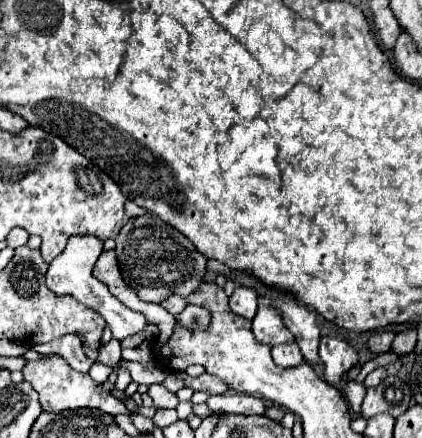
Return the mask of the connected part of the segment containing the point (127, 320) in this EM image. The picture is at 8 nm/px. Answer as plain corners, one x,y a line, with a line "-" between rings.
72,235
70,243
66,243
66,249
62,251
62,255
58,255
50,263
50,269
46,273
46,285
54,293
72,295
84,307
88,307
92,311
98,311
98,315
104,317
104,321
108,323
108,327
112,329
112,335
116,339
126,339
126,337
136,335
136,333
144,333
148,339
158,337
158,333
160,333
158,325
150,323
148,319
144,319
144,315
138,315
138,311
130,311
124,303
114,299
114,295
104,287
104,283
100,283
92,275
92,269
94,269
102,251
104,251
104,245
102,245
100,239
94,239
94,235

